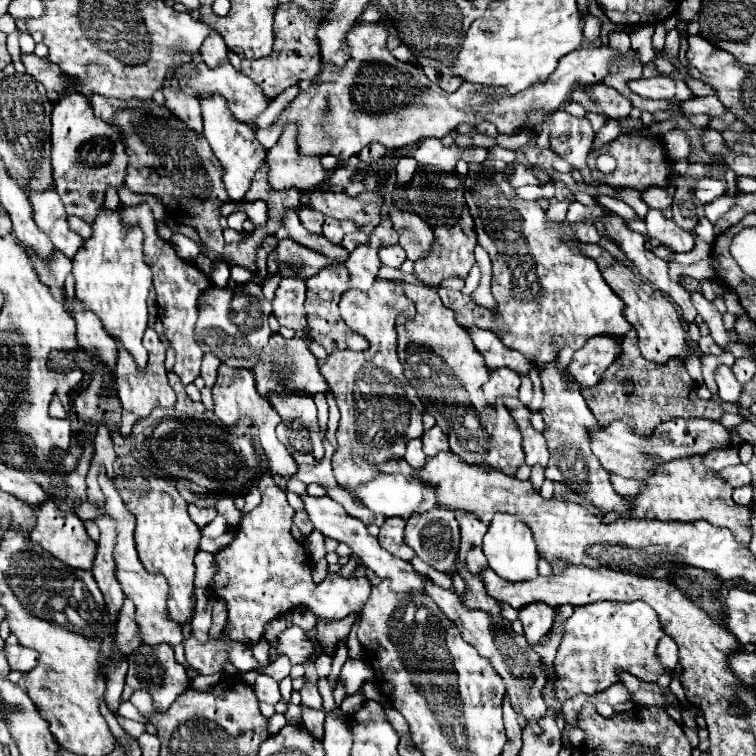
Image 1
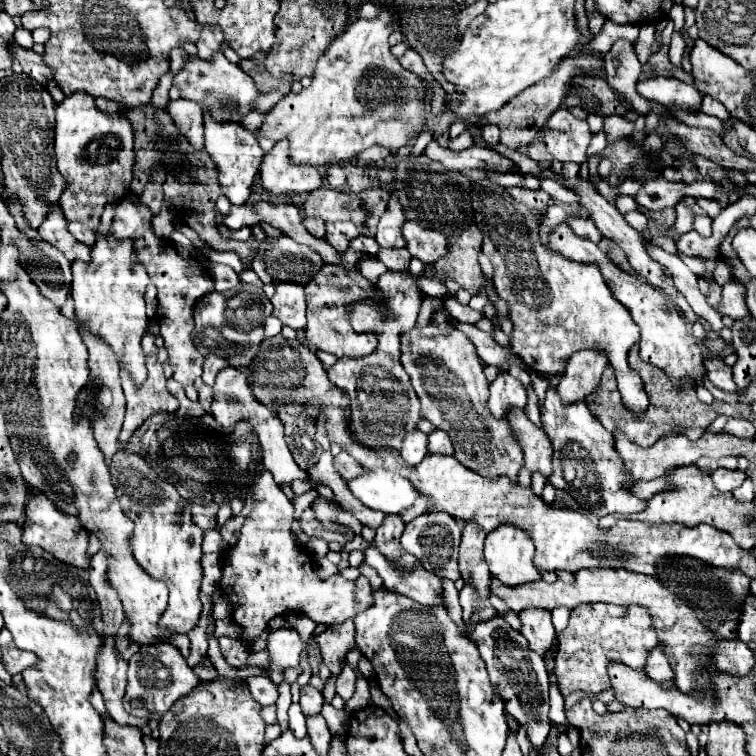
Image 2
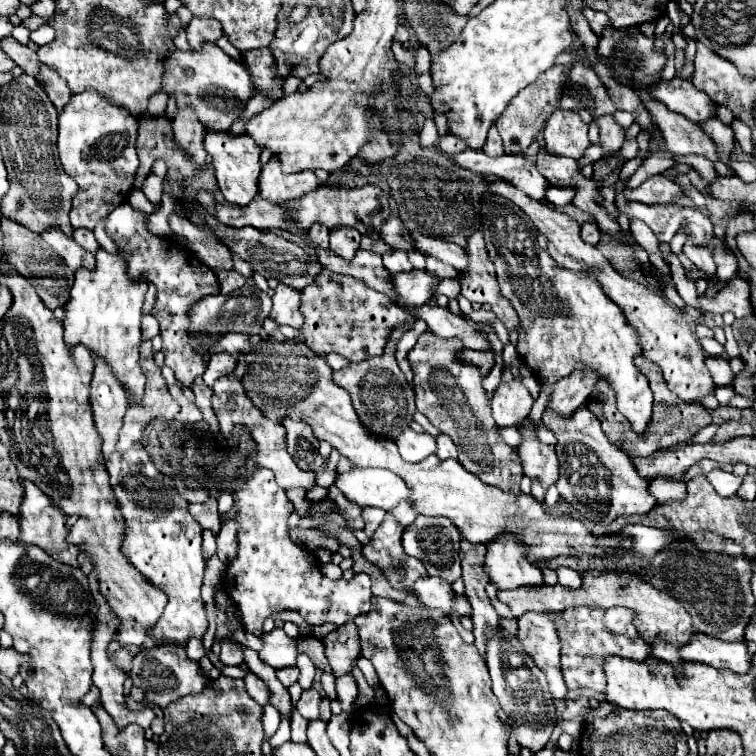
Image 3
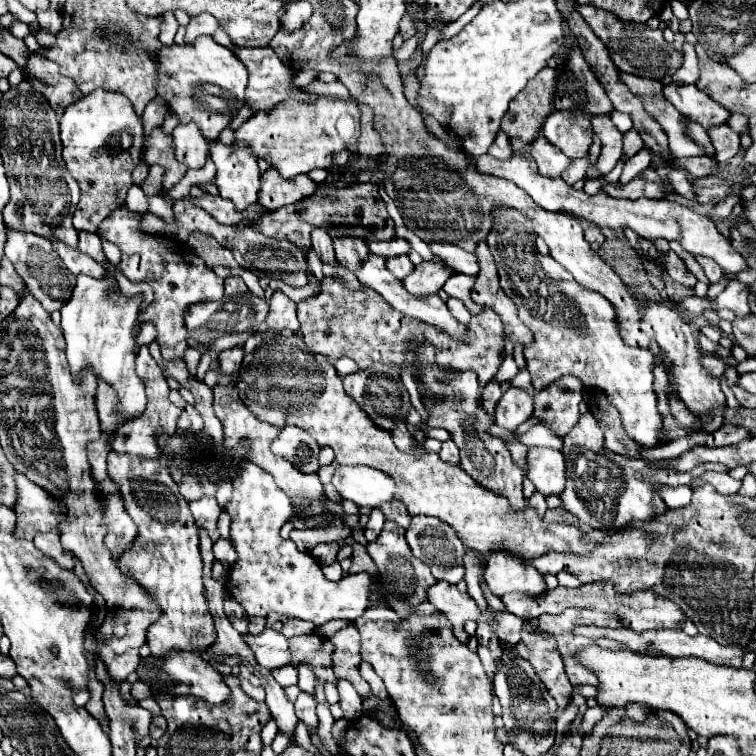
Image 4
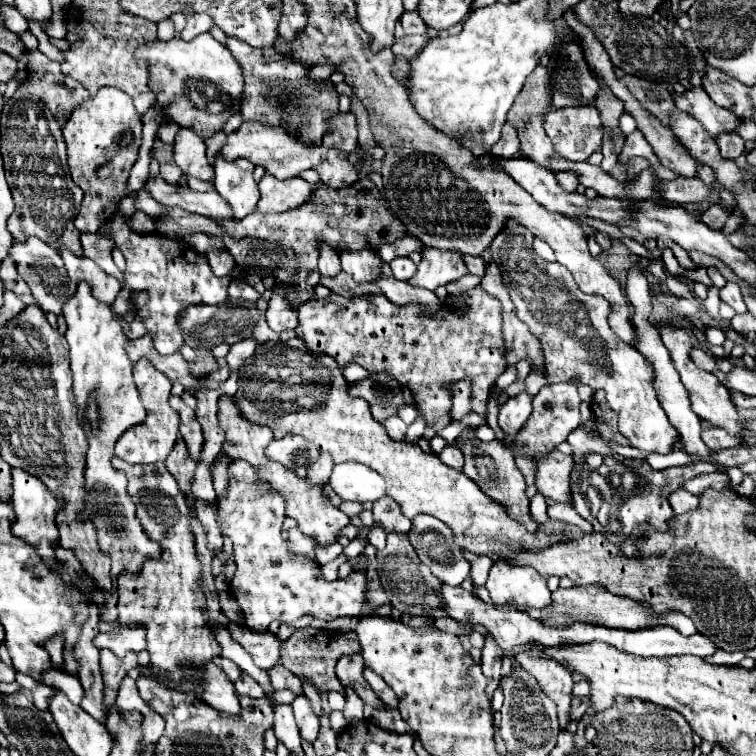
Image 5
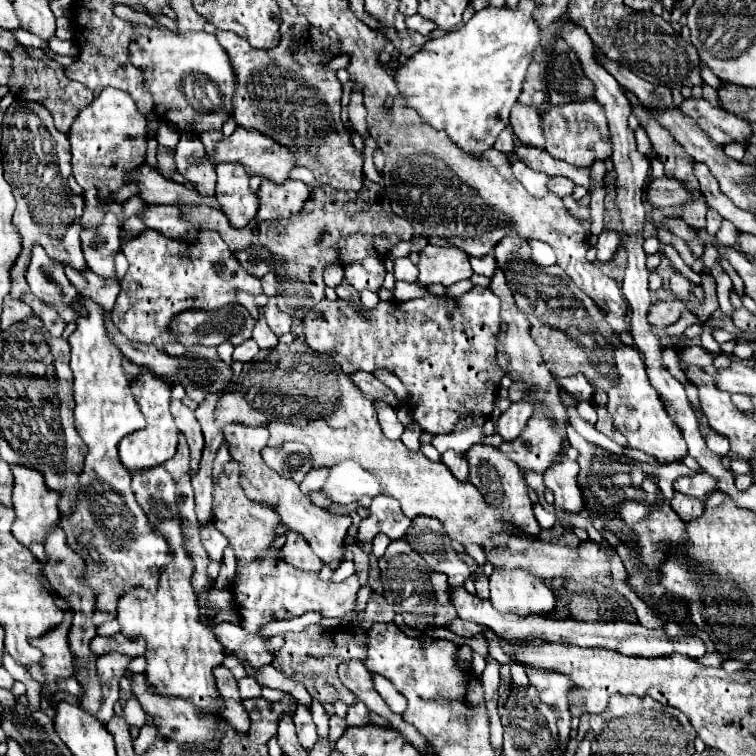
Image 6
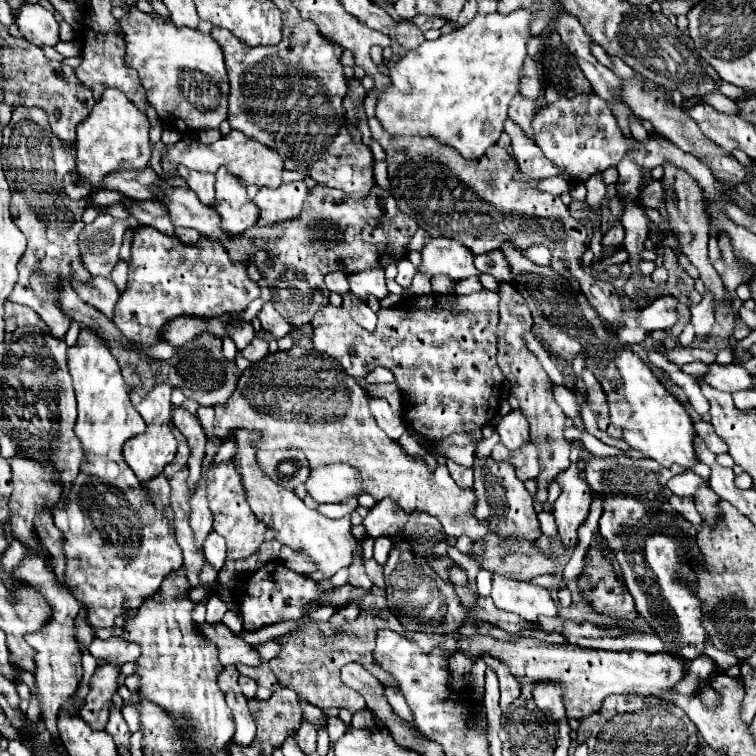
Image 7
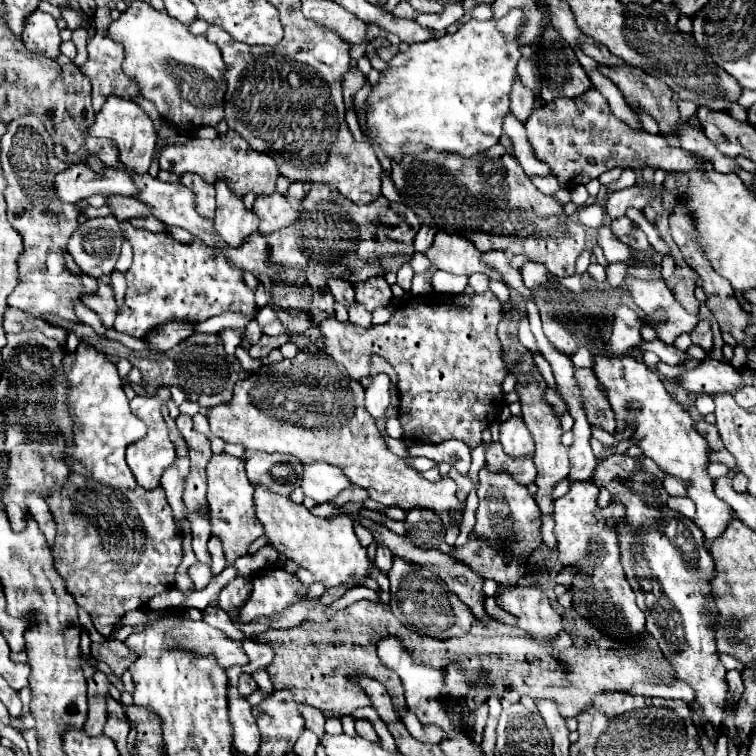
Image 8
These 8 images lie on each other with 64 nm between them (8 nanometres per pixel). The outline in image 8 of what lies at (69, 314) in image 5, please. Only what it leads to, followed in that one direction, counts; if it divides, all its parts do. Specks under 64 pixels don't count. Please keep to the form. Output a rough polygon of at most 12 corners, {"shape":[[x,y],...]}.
{"shape":[[64,356],[74,474],[54,566],[102,636],[174,584],[182,538],[124,450],[116,364]]}

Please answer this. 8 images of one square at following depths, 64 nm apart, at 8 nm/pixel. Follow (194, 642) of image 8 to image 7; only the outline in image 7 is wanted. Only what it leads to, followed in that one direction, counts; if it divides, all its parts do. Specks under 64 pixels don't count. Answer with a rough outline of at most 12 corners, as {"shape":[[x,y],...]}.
{"shape":[[202,624],[224,666],[260,666],[260,652],[226,624]]}

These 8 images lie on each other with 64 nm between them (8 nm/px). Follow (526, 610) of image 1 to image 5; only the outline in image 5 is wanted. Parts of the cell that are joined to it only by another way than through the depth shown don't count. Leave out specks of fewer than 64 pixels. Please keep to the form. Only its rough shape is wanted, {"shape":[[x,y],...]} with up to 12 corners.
{"shape":[[528,642],[516,662],[556,702],[560,728],[570,722],[572,676],[546,646]]}

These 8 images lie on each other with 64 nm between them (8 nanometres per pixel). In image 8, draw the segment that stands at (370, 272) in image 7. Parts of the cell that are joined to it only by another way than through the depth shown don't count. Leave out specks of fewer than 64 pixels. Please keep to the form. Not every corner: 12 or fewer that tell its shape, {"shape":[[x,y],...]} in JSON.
{"shape":[[384,278],[354,284],[356,300],[374,312],[392,298]]}

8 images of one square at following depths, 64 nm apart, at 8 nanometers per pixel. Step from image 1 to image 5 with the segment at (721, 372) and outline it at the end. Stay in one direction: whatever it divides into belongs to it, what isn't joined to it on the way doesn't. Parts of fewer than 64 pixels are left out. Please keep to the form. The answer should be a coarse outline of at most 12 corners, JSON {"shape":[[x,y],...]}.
{"shape":[[702,348],[692,350],[692,360],[706,372],[718,370],[718,360]]}

